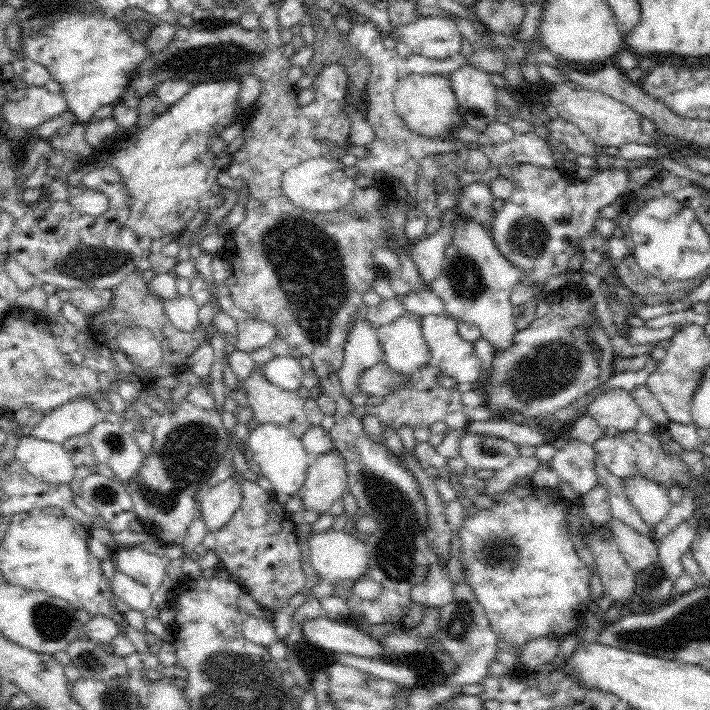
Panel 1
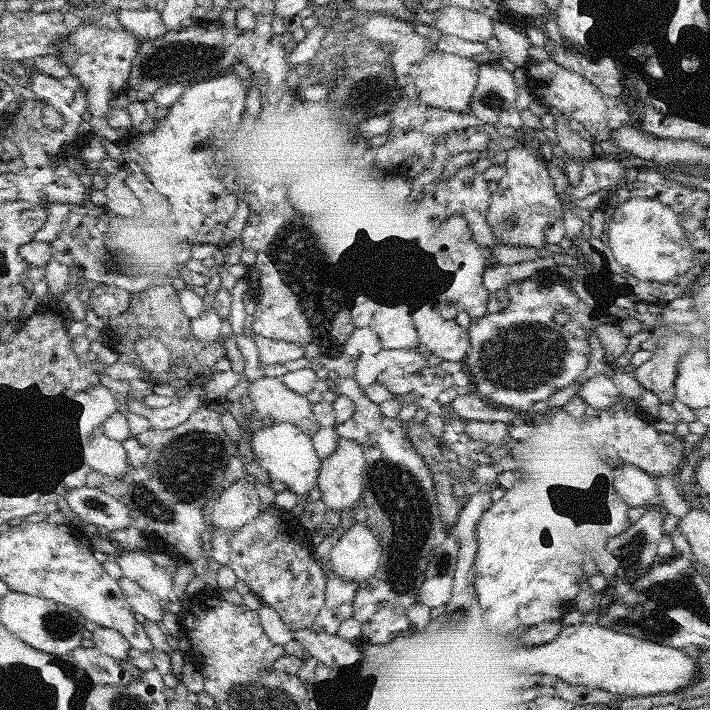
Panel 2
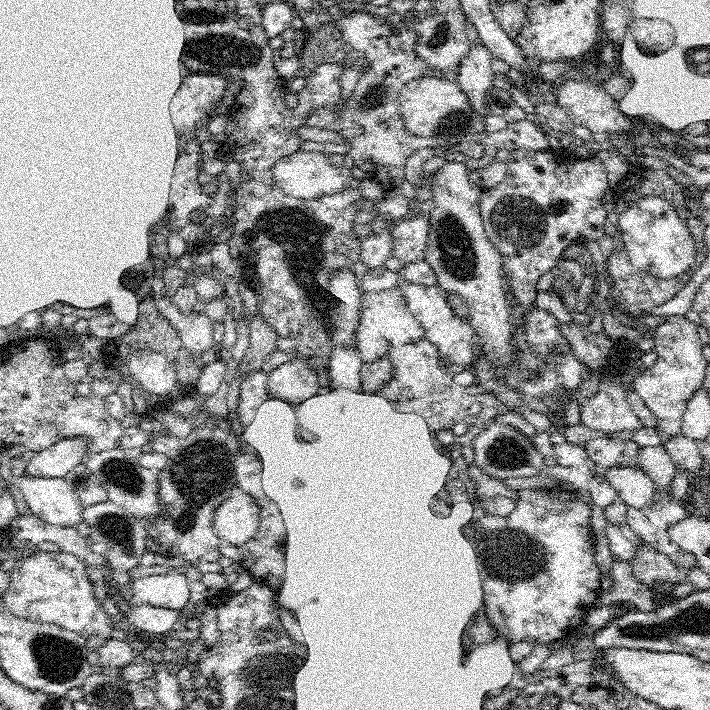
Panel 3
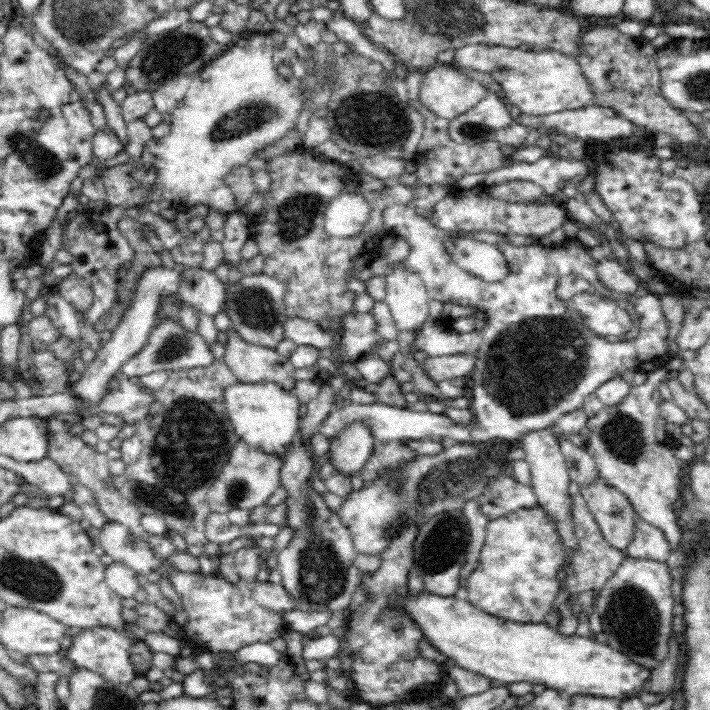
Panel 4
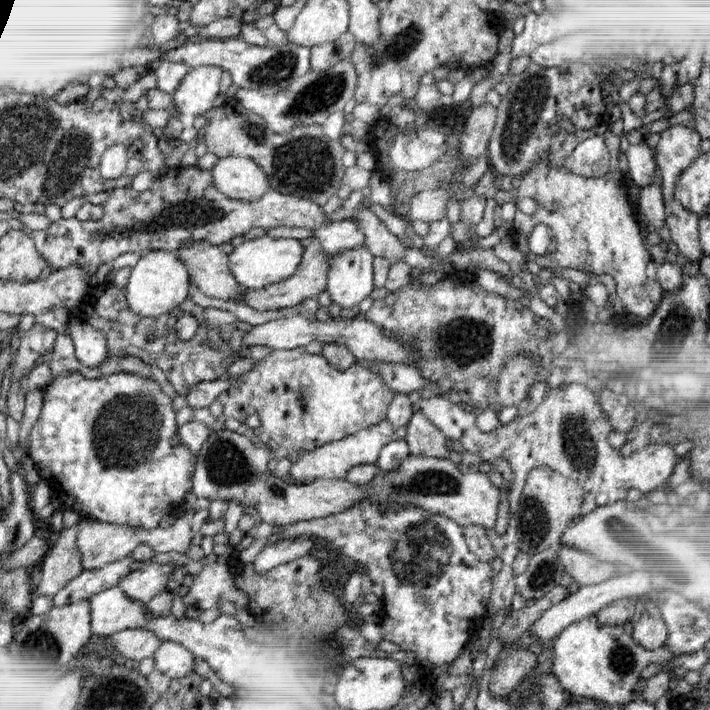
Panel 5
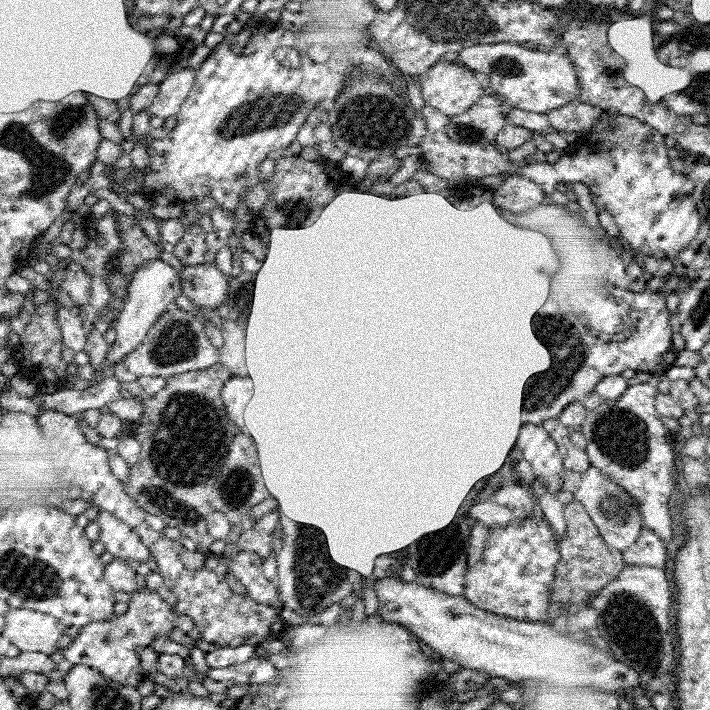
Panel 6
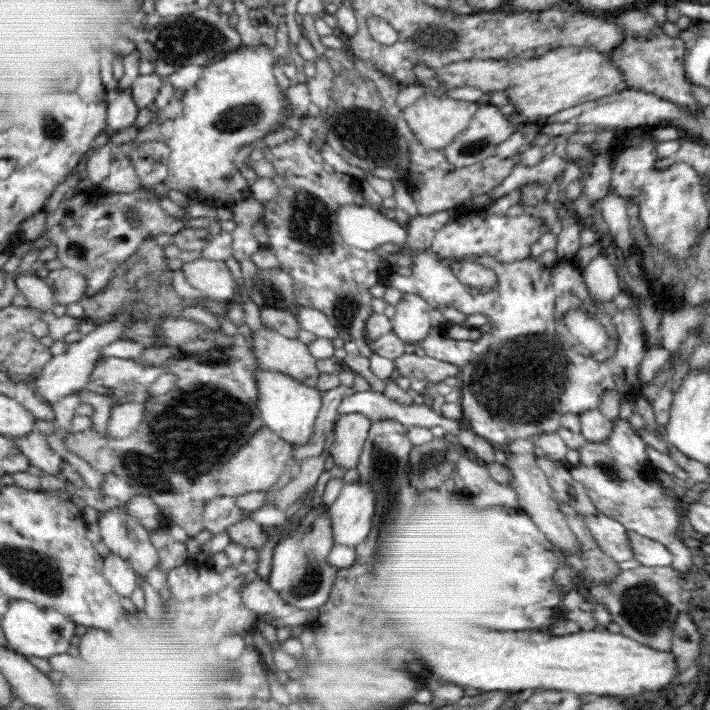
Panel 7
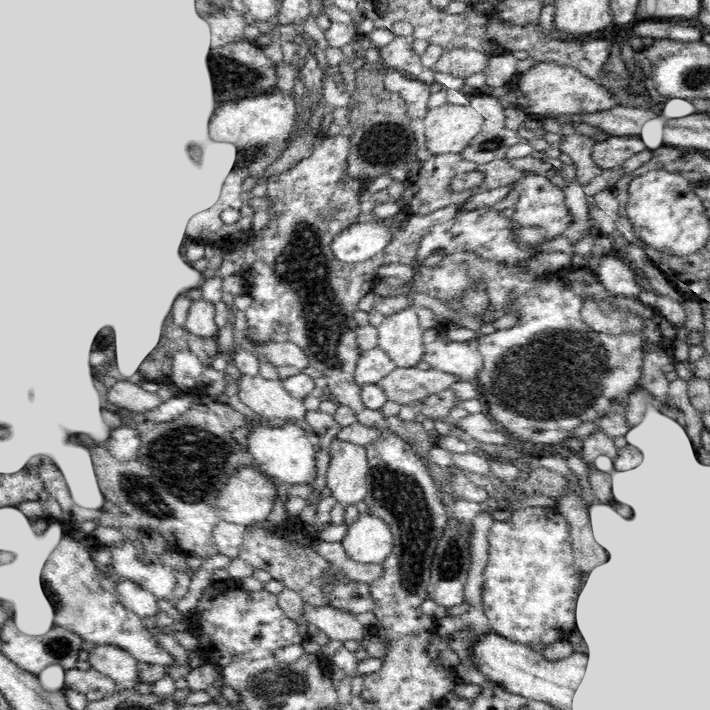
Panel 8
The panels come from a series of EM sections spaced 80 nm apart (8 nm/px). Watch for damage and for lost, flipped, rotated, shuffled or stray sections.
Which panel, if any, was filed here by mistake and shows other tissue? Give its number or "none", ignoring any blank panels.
none

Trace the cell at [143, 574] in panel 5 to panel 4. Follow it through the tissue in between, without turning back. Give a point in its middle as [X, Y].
[649, 543]

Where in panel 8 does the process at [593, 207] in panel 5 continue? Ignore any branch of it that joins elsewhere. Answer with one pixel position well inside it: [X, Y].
[248, 138]

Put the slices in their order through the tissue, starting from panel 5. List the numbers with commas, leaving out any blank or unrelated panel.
5, 3, 1, 2, 8, 7, 4, 6

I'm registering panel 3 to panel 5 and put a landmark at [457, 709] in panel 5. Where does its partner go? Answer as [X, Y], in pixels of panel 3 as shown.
[645, 149]

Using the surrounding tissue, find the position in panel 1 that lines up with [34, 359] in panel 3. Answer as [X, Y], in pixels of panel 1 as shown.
[22, 330]

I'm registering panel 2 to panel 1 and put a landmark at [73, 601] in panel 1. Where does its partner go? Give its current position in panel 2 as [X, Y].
[80, 608]

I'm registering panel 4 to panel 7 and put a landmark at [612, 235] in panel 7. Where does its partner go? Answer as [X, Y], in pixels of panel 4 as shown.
[617, 244]

